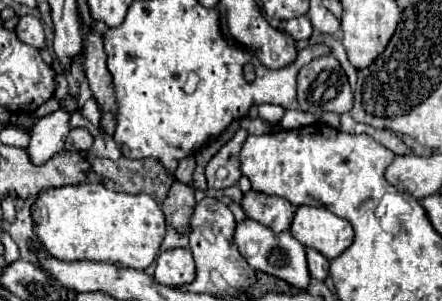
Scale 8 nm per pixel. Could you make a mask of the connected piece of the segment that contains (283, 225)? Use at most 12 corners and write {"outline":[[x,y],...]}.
{"outline":[[261,192],[243,196],[247,218],[283,232],[295,206]]}

